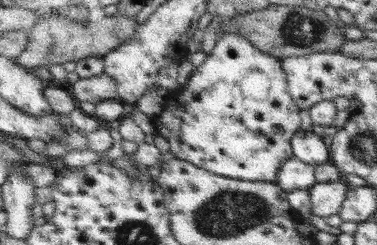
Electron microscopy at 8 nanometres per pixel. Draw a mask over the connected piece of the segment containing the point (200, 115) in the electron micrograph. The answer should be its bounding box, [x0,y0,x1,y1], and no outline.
[155,32,302,182]

